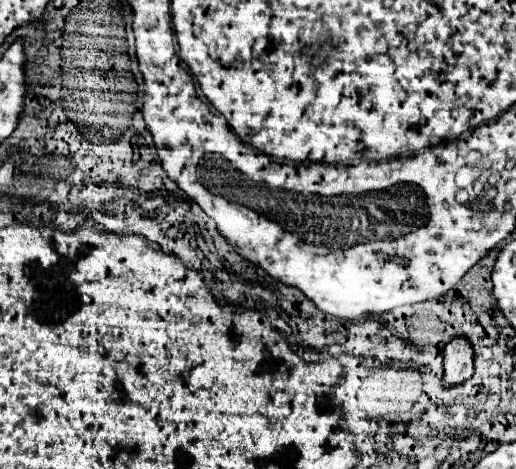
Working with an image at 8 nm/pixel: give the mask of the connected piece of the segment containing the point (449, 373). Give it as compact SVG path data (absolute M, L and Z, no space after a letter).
M455 337L445 347L445 361L443 361L443 387L451 389L473 375L473 349L465 337Z

